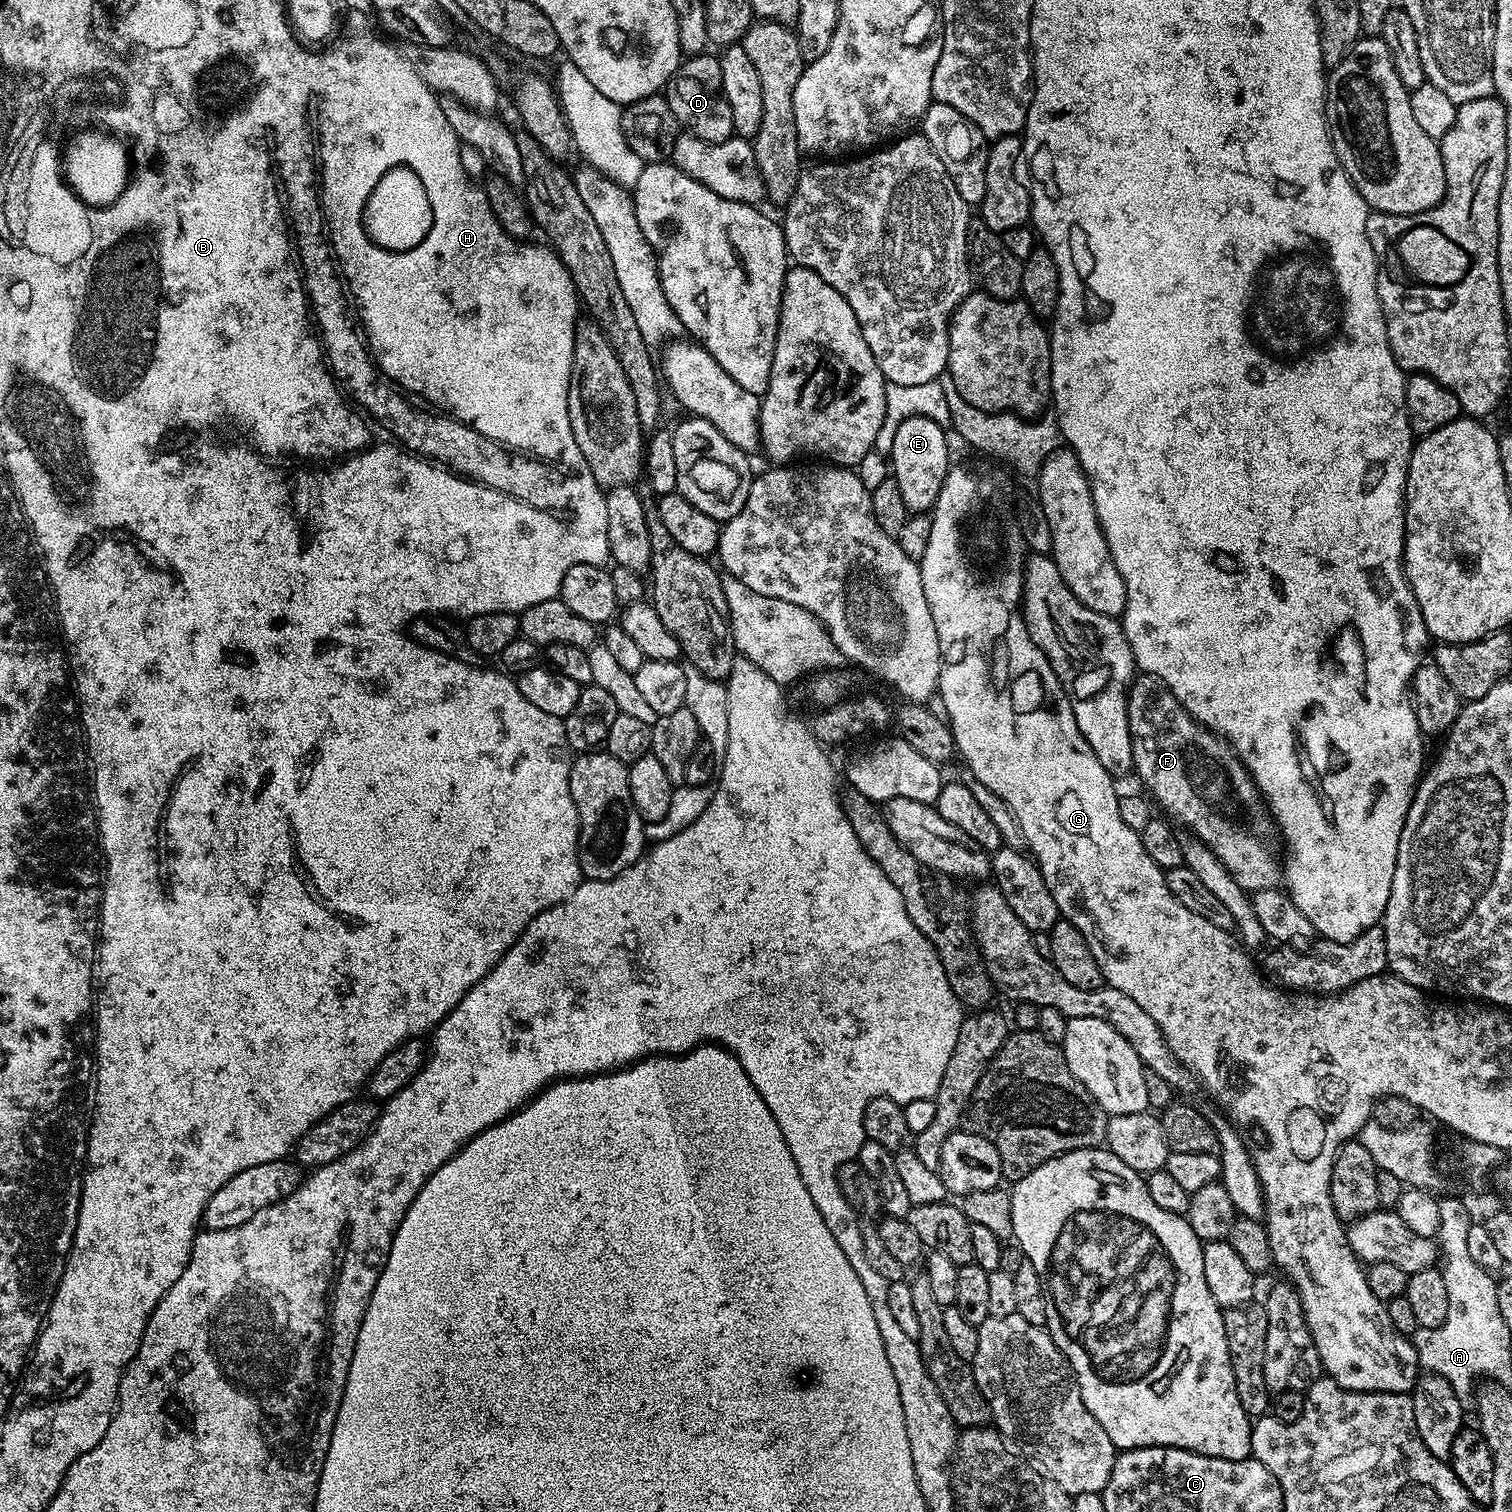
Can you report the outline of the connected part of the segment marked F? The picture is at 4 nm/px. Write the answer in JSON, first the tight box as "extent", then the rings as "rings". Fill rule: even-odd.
{"extent":[1128,674,1282,894],"rings":[[[1147,674],[1137,675],[1135,679],[1133,679],[1131,688],[1128,690],[1128,725],[1130,726],[1130,738],[1132,739],[1134,772],[1135,775],[1140,775],[1141,782],[1152,791],[1153,797],[1151,796],[1151,799],[1155,801],[1157,805],[1160,803],[1161,806],[1169,812],[1167,815],[1171,817],[1177,825],[1185,824],[1185,826],[1188,827],[1185,829],[1206,845],[1207,848],[1219,858],[1222,862],[1222,866],[1226,866],[1226,870],[1232,875],[1232,879],[1236,880],[1238,886],[1242,886],[1245,892],[1251,894],[1263,888],[1277,887],[1282,880],[1282,860],[1281,857],[1279,860],[1279,858],[1271,852],[1271,848],[1275,846],[1278,836],[1276,822],[1273,820],[1271,812],[1268,811],[1268,805],[1264,803],[1263,796],[1261,796],[1259,790],[1256,789],[1256,781],[1253,780],[1249,774],[1247,766],[1242,763],[1238,753],[1232,749],[1231,744],[1229,744],[1224,737],[1219,736],[1218,733],[1210,731],[1205,724],[1198,724],[1195,718],[1180,705],[1178,698],[1174,698],[1174,694],[1163,682]]]}

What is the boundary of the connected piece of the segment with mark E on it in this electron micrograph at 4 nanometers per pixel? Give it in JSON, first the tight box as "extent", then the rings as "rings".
{"extent":[890,417,950,513],"rings":[[[928,417],[906,418],[895,431],[890,453],[890,476],[898,482],[902,502],[906,502],[909,513],[931,513],[938,502],[938,494],[950,467],[946,430]]]}

